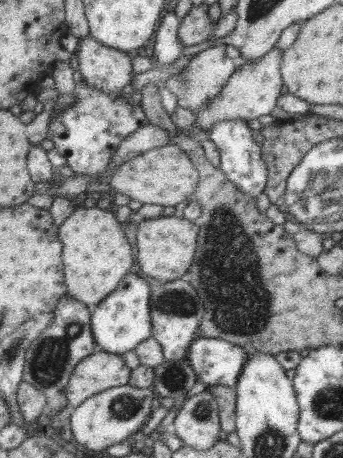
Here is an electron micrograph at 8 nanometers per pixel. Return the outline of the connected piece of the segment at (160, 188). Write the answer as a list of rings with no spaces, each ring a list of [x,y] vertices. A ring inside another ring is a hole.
[[[174,143],[150,152],[145,152],[131,160],[125,160],[109,182],[113,194],[126,194],[131,200],[143,204],[175,206],[183,200],[192,199],[199,185],[197,170],[189,156]]]

